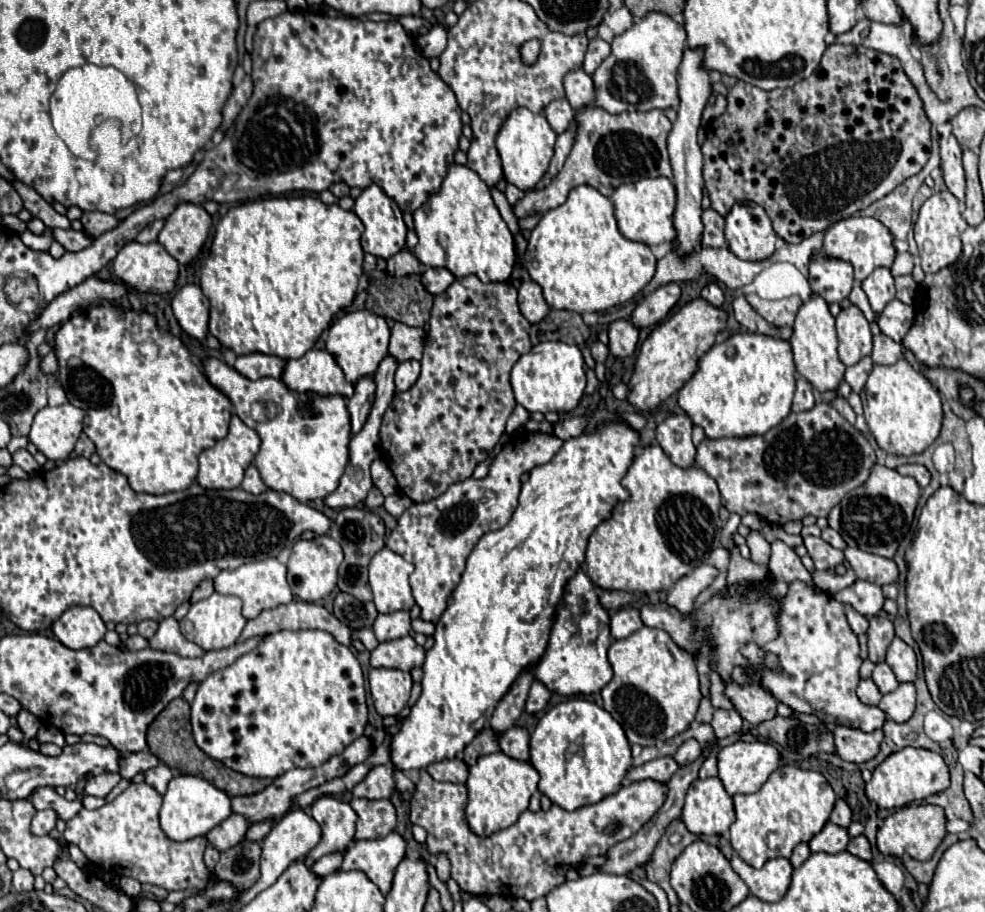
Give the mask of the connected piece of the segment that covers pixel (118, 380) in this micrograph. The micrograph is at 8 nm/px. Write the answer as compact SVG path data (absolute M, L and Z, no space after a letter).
M87 307L79 313L75 313L69 321L65 321L61 325L61 329L55 335L55 355L59 361L59 383L61 387L67 391L67 399L71 405L85 409L85 423L83 423L83 431L85 435L95 443L97 447L97 455L103 459L103 463L119 473L123 473L129 479L129 485L133 491L137 493L151 493L151 495L163 495L163 493L173 493L173 491L181 491L187 489L195 477L197 477L197 457L203 449L209 449L215 445L215 441L223 439L227 435L229 429L229 419L231 419L231 401L219 391L215 389L207 377L203 375L201 367L195 365L189 359L189 349L173 335L169 333L161 333L157 329L155 317L143 311L125 311L121 307Z

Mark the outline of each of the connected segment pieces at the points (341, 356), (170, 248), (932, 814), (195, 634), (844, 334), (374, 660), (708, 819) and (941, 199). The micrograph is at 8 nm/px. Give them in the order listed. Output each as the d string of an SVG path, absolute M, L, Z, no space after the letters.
M353 311L333 321L329 327L327 337L327 351L335 357L337 365L343 369L345 379L349 383L359 381L365 375L373 375L377 371L377 365L381 357L385 357L385 349L389 345L389 327L383 317L375 315L373 311Z
M177 205L177 209L165 219L165 227L159 233L159 243L173 259L185 265L197 257L209 229L211 215L201 205Z
M907 805L883 821L877 831L877 847L885 855L901 857L903 853L907 853L917 861L929 861L947 835L945 821L945 811L939 805Z
M213 593L209 599L203 599L189 607L189 613L181 619L181 633L197 643L205 651L225 649L237 643L247 619L241 615L241 599L237 595L221 595Z
M855 305L841 309L841 313L837 315L837 337L839 337L839 357L845 365L857 363L873 349L873 335L869 321L865 319L863 311Z
M411 635L379 643L371 651L371 667L393 667L401 671L411 671L413 667L421 667L423 661L425 649L417 645Z
M711 777L705 781L697 779L697 781L693 781L693 785L687 791L681 819L693 835L725 835L729 831L729 825L735 821L733 799L727 795L727 791L723 789L723 785L717 777Z
M951 191L933 193L921 207L915 223L915 241L919 247L919 259L925 273L937 273L939 269L951 265L961 255L961 233L967 229L963 219L965 203L959 201Z

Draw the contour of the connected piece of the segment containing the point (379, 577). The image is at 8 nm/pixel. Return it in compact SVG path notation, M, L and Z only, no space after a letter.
M383 547L369 563L369 585L379 613L393 613L411 609L415 599L409 587L413 565L399 553Z

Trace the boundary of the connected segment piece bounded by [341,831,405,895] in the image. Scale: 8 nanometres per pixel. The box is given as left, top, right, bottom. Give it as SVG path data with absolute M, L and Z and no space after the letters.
M393 831L383 839L355 841L343 855L341 871L363 871L383 895L389 893L399 861L405 857L405 841Z

